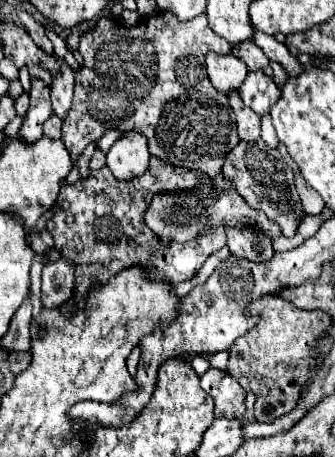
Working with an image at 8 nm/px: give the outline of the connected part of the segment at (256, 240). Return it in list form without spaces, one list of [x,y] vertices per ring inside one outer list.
[[[227,227],[227,247],[231,251],[231,255],[239,257],[239,259],[251,259],[253,251],[257,253],[261,247],[261,237],[251,233],[251,231],[237,231]]]

